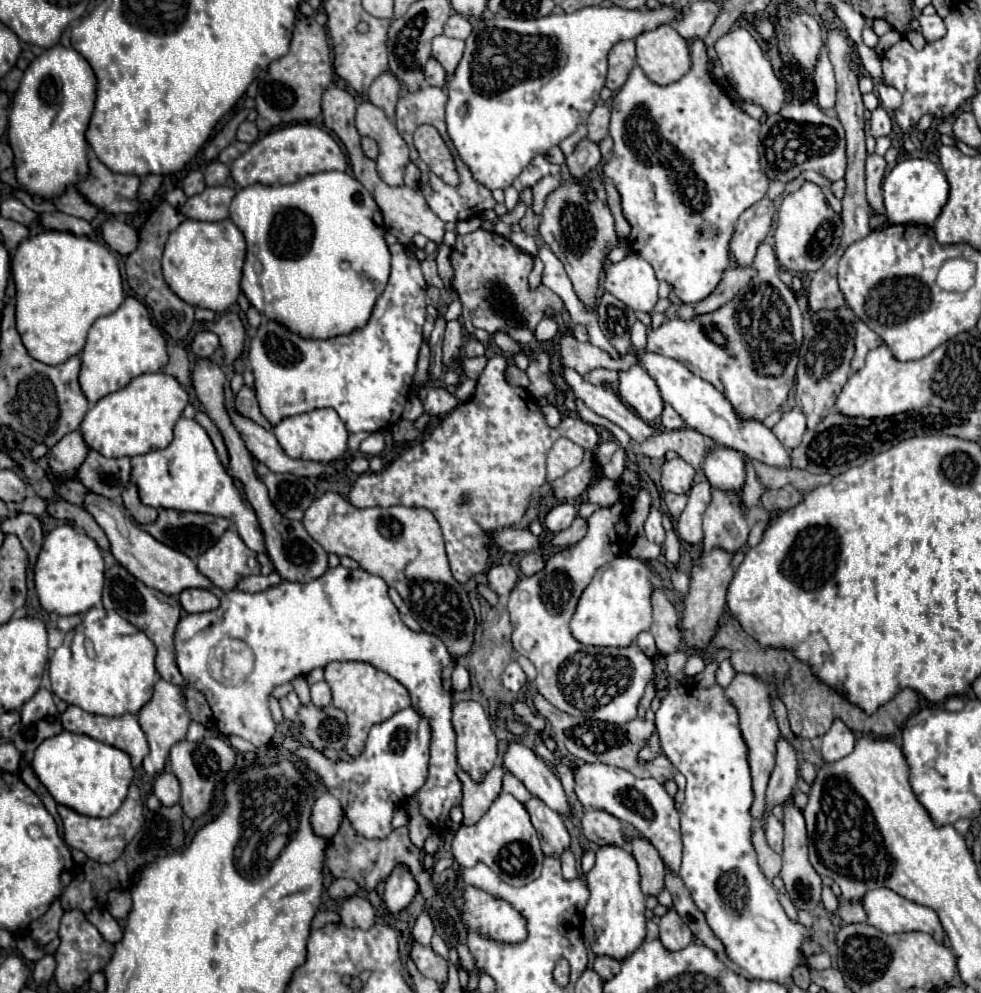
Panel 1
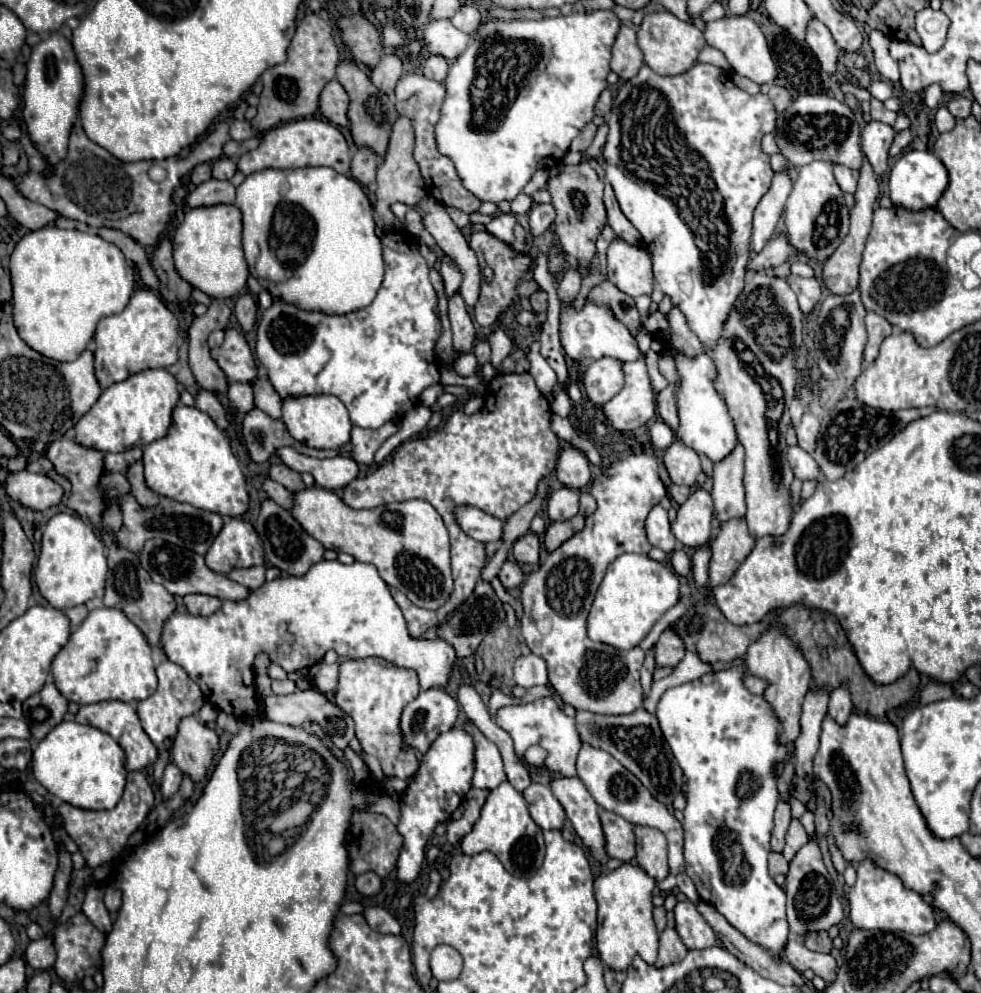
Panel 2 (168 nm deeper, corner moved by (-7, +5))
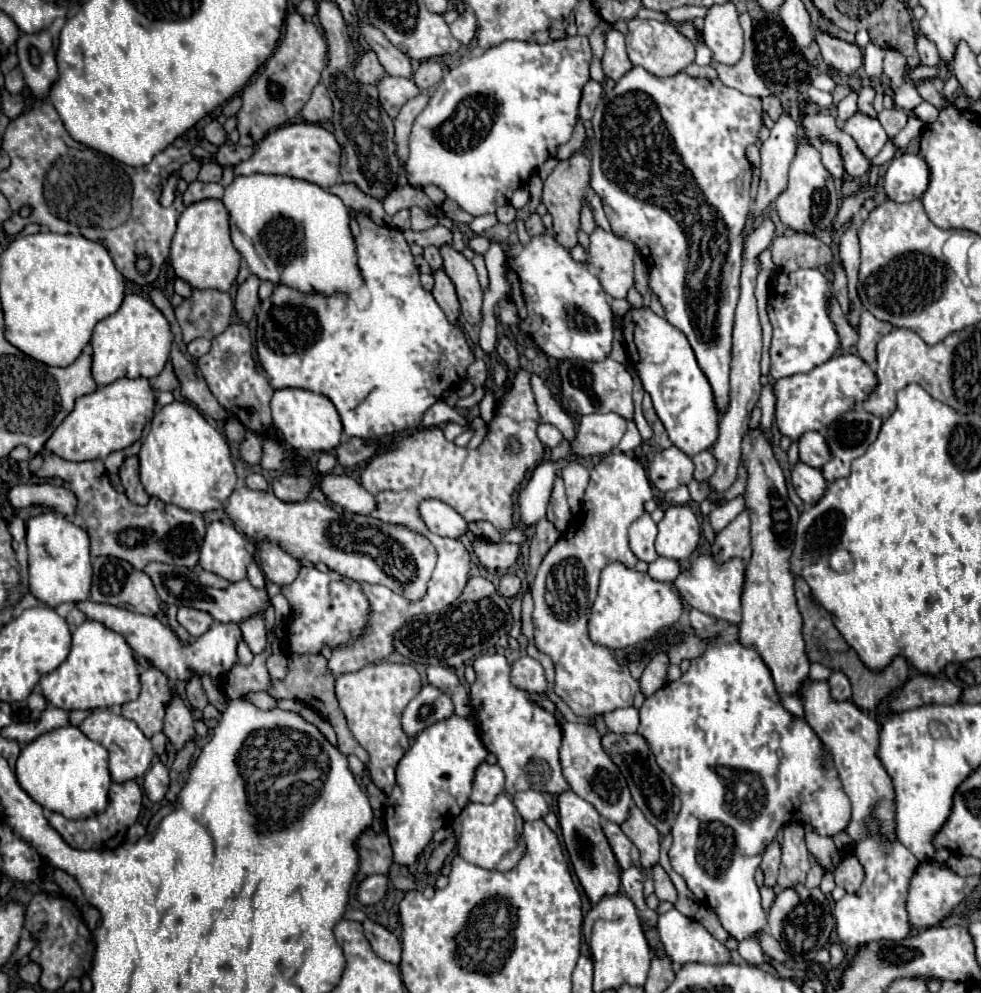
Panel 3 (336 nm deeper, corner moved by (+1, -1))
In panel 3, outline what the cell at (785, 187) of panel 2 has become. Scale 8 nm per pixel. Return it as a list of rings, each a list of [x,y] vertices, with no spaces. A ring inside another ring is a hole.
[[[784,112],[770,130],[768,140],[762,142],[762,176],[758,196],[752,206],[754,216],[764,216],[764,212],[776,200],[776,196],[784,192],[788,184],[788,168],[796,154],[796,132],[798,124],[788,112]]]

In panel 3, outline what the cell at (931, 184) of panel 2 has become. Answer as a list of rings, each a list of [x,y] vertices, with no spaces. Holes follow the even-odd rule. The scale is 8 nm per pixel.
[[[902,154],[894,158],[884,176],[884,192],[890,200],[912,202],[922,198],[930,184],[930,170],[922,156]]]

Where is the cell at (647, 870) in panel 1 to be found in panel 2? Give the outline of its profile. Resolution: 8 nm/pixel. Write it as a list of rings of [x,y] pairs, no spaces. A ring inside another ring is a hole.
[[[636,826],[636,860],[638,866],[656,882],[662,882],[668,876],[666,860],[666,838],[660,830],[648,826]]]

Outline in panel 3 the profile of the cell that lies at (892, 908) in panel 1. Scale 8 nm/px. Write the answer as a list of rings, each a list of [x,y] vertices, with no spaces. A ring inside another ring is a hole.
[[[872,838],[856,842],[852,854],[864,868],[864,882],[858,892],[846,894],[834,906],[836,932],[840,942],[858,948],[872,940],[902,940],[910,936],[906,898],[912,872],[920,862],[900,842],[876,842]]]

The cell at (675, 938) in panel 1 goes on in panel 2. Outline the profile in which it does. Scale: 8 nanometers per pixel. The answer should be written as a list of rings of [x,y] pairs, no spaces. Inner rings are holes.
[[[668,926],[662,934],[660,934],[660,948],[658,948],[658,960],[656,960],[656,968],[664,968],[670,966],[674,962],[680,962],[684,956],[688,954],[686,946],[680,942],[676,930],[672,926]]]

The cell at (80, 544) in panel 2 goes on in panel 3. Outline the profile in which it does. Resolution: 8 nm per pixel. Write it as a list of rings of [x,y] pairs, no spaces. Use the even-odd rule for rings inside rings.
[[[46,512],[28,522],[28,564],[30,564],[30,592],[46,606],[78,604],[90,598],[92,562],[88,534],[68,522],[56,512]]]

